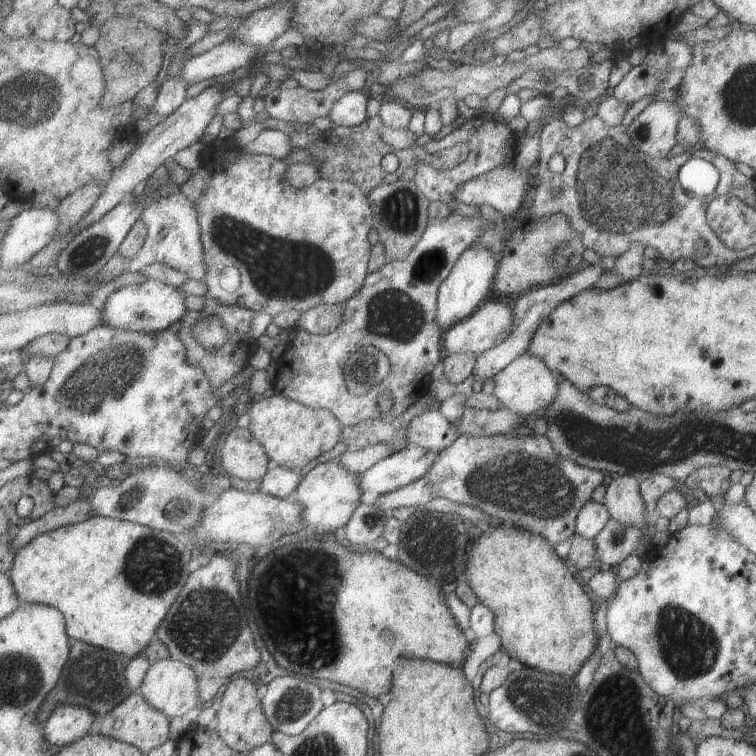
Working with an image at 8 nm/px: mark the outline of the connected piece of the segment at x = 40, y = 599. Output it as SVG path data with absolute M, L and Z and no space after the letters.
M95 515L82 523L65 525L37 535L35 540L18 550L10 574L21 602L43 603L63 611L71 638L85 640L132 659L143 655L151 640L155 640L157 628L187 584L193 560L191 550L193 548L186 540L172 532Z

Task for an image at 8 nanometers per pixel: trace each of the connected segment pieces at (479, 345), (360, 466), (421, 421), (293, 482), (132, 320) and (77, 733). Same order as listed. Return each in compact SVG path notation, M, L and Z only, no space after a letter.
M488 300L469 318L444 333L446 354L469 353L476 356L497 346L513 329L511 302Z
M378 442L369 448L359 448L355 452L344 452L338 459L355 474L362 475L366 470L375 466L379 461L389 458L396 452L396 448L389 443Z
M427 409L408 424L409 444L439 451L449 448L460 435L439 409Z
M277 465L261 480L259 490L282 499L291 499L294 498L302 479L297 470Z
M148 279L121 287L106 299L102 315L103 324L126 331L155 332L175 328L188 311L185 306L187 295L175 285L168 285L157 279Z
M63 703L50 715L44 731L49 744L68 745L89 734L96 714L84 706Z

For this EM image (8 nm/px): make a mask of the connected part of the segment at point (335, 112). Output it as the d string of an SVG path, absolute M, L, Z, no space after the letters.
M351 91L334 106L329 118L337 127L356 127L367 120L369 95Z

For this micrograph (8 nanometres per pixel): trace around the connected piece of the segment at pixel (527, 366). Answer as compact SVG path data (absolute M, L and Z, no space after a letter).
M523 354L512 360L494 376L494 397L503 407L520 415L539 413L555 398L558 382L552 370L536 356Z

